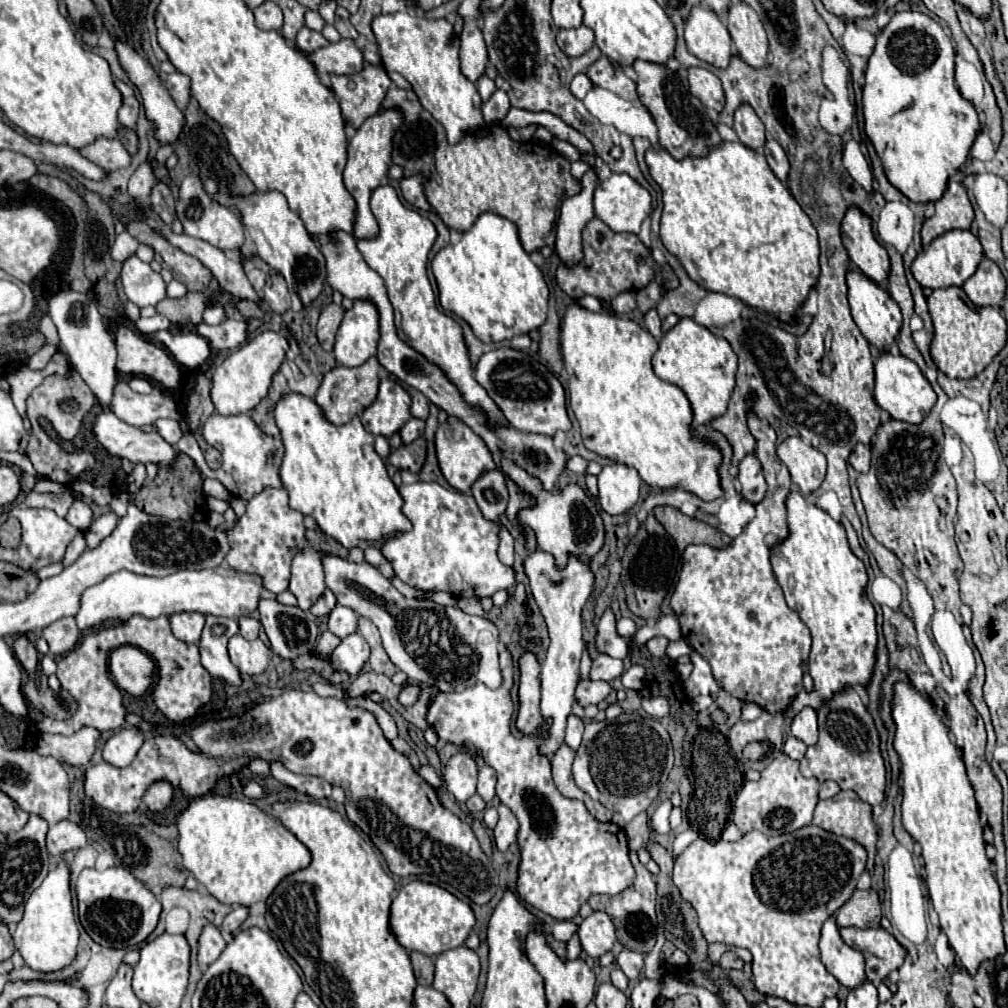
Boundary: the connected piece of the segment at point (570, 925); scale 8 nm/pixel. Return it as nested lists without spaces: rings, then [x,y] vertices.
[[[559,921],[556,922],[552,928],[552,934],[555,939],[560,941],[568,941],[573,933],[576,933],[578,926],[572,921]]]

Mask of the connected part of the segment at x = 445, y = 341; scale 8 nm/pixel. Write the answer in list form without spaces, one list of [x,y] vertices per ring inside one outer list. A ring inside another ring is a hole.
[[[389,185],[377,187],[373,191],[371,211],[381,231],[375,239],[357,241],[357,247],[365,257],[367,265],[373,271],[377,271],[385,281],[389,301],[395,309],[397,335],[447,375],[447,379],[461,391],[465,403],[477,407],[487,417],[487,427],[491,429],[507,427],[509,421],[505,419],[505,415],[501,415],[497,403],[489,399],[487,391],[473,377],[473,365],[469,359],[461,325],[455,319],[447,317],[443,311],[439,311],[435,305],[435,295],[427,277],[427,257],[437,237],[435,225],[429,219],[421,217],[415,209],[405,207],[399,201],[395,189]]]

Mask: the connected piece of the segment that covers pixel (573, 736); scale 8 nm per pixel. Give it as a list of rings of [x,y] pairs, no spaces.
[[[571,715],[567,721],[567,733],[565,733],[565,743],[571,749],[577,749],[581,745],[581,735],[583,735],[583,719]]]

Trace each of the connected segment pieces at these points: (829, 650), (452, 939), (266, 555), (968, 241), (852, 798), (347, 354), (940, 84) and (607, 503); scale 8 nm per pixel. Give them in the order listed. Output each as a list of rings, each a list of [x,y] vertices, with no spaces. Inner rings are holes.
[[[795,489],[789,491],[785,505],[789,535],[773,547],[771,565],[787,605],[809,627],[813,637],[809,673],[813,675],[815,689],[811,693],[801,691],[791,707],[785,709],[785,717],[795,717],[807,705],[817,709],[821,701],[831,699],[833,693],[847,685],[867,683],[875,665],[877,629],[875,609],[865,595],[867,573],[863,563],[851,553],[843,525],[833,521],[823,509],[809,503]]]
[[[411,881],[409,885],[403,885],[391,903],[389,929],[395,935],[397,943],[407,951],[419,951],[429,957],[463,945],[473,925],[475,915],[471,907],[449,891],[431,883]]]
[[[263,489],[259,495],[255,495],[247,503],[245,515],[233,527],[227,529],[227,535],[229,535],[229,553],[225,561],[229,563],[231,569],[259,575],[263,587],[273,595],[287,591],[293,551],[301,547],[305,539],[305,525],[303,513],[293,511],[289,507],[289,495],[285,489]]]
[[[951,229],[939,237],[935,237],[923,251],[919,251],[915,261],[911,263],[911,273],[921,287],[929,287],[929,289],[951,287],[951,285],[961,287],[965,283],[965,279],[969,279],[975,273],[981,257],[983,257],[981,243],[971,231]]]
[[[839,791],[833,799],[819,801],[813,813],[813,825],[861,843],[869,853],[867,869],[873,871],[877,825],[871,817],[871,805],[861,801],[855,791]]]
[[[355,301],[341,321],[335,339],[335,361],[343,367],[359,367],[377,353],[379,315],[369,301]]]
[[[899,11],[879,31],[875,51],[865,69],[863,115],[865,133],[883,163],[889,183],[911,201],[927,203],[941,199],[947,179],[967,161],[969,149],[981,129],[981,121],[973,103],[963,99],[955,87],[955,51],[951,39],[935,19],[919,11]],[[907,31],[915,31],[915,43],[909,41]]]
[[[613,463],[599,473],[599,503],[609,515],[621,515],[639,499],[641,477],[629,465]]]

